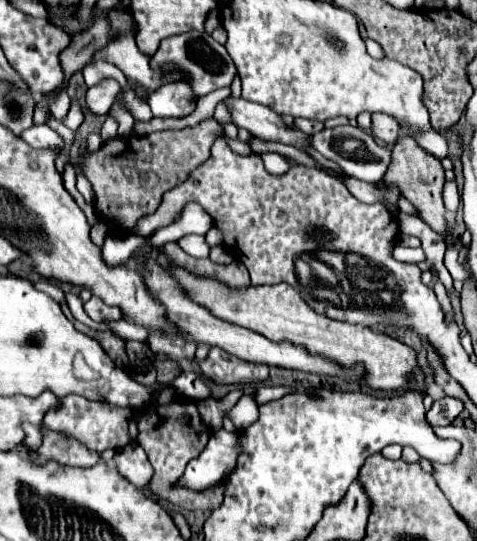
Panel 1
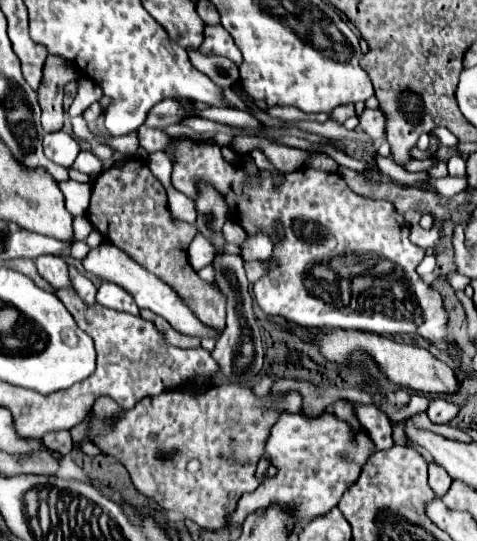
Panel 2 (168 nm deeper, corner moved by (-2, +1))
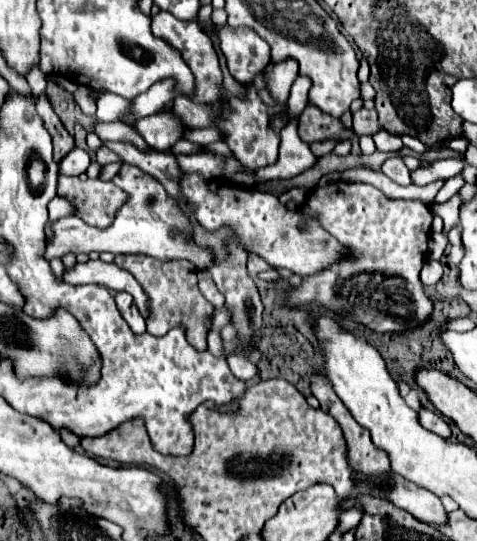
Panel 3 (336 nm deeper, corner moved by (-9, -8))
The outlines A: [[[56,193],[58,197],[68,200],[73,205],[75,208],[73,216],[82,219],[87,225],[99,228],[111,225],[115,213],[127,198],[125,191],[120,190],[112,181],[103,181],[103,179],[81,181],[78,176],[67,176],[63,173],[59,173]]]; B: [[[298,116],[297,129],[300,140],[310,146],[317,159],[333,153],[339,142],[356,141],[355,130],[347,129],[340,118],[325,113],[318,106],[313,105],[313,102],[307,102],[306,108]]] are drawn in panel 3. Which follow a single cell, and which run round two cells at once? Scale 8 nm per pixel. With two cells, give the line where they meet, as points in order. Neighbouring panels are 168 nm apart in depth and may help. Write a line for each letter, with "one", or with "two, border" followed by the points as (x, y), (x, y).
A: one
B: two, border (339, 141), (328, 138), (326, 140), (315, 140), (308, 145)

